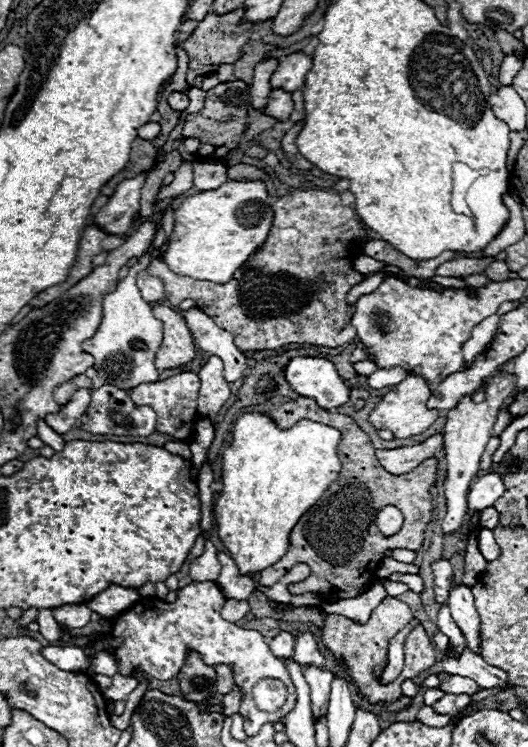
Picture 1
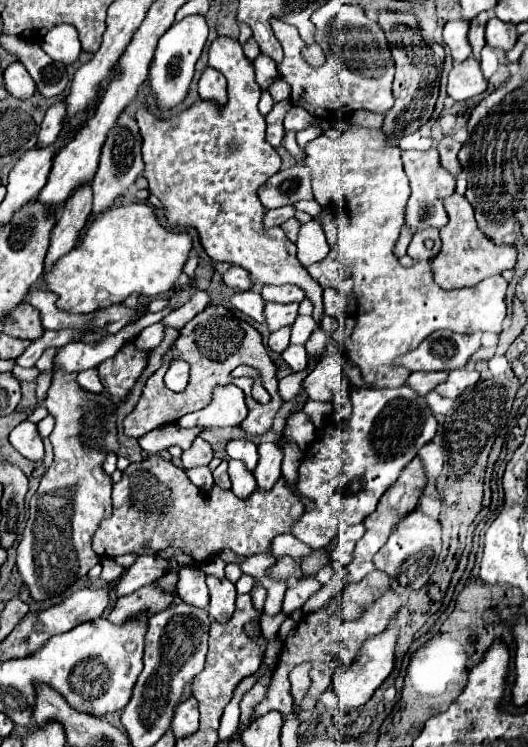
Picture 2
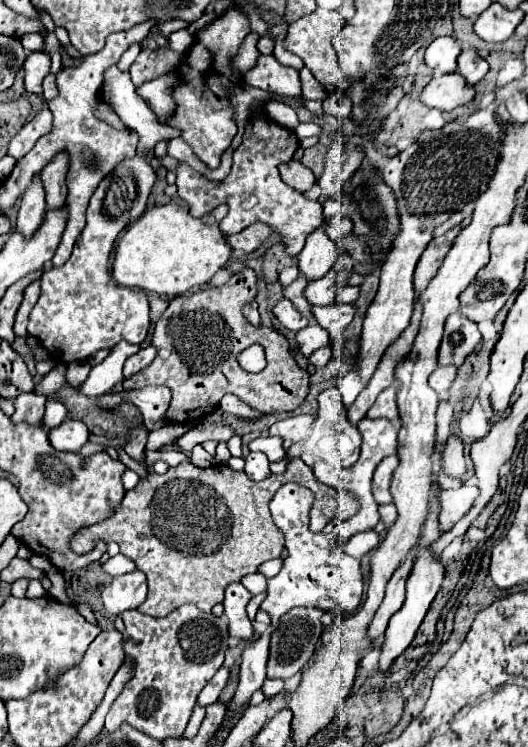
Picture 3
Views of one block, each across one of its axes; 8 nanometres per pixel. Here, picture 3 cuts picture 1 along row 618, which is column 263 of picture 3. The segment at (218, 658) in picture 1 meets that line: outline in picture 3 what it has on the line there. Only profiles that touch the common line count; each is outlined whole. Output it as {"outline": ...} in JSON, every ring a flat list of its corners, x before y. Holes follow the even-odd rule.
{"outline":[[254,114,248,118,242,144,234,150,230,174,222,182,212,182,182,162,176,168,178,196,188,202,194,216,202,216,212,208,216,208,218,204,226,204,228,214,224,222,220,222,220,232,224,236,238,234,244,228,248,228,252,222,262,222,270,226,272,232,284,238,286,254,296,256,304,248,308,234,312,234,316,228,324,224,322,206,314,200,308,200,302,192,296,192,294,188,286,186,280,180,278,166,282,162,290,162,296,148,298,148,298,138,294,136,292,130,276,124,266,114]]}

